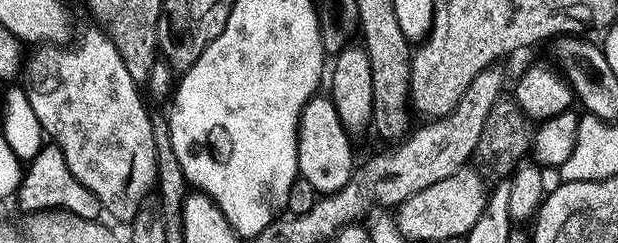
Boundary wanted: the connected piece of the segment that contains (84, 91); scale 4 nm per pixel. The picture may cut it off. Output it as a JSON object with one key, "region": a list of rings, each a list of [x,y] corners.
{"region":[[[91,26],[76,48],[69,47],[36,47],[21,69],[22,88],[50,143],[65,154],[73,178],[97,194],[106,215],[130,222],[156,187],[152,113],[143,105],[117,46],[98,27]]]}

